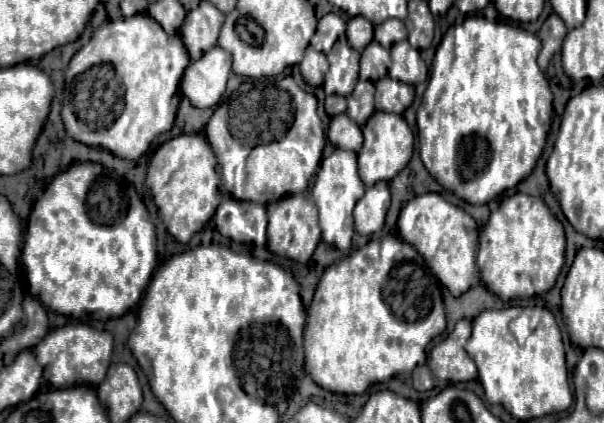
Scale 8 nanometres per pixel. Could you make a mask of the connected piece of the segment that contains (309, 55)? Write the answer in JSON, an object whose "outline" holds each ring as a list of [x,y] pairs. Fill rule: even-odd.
{"outline":[[[308,46],[306,52],[304,52],[304,58],[300,62],[300,72],[302,72],[304,80],[310,86],[314,86],[314,88],[322,86],[324,76],[328,72],[328,60],[326,60],[326,56],[322,52],[316,52],[312,46]]]}

